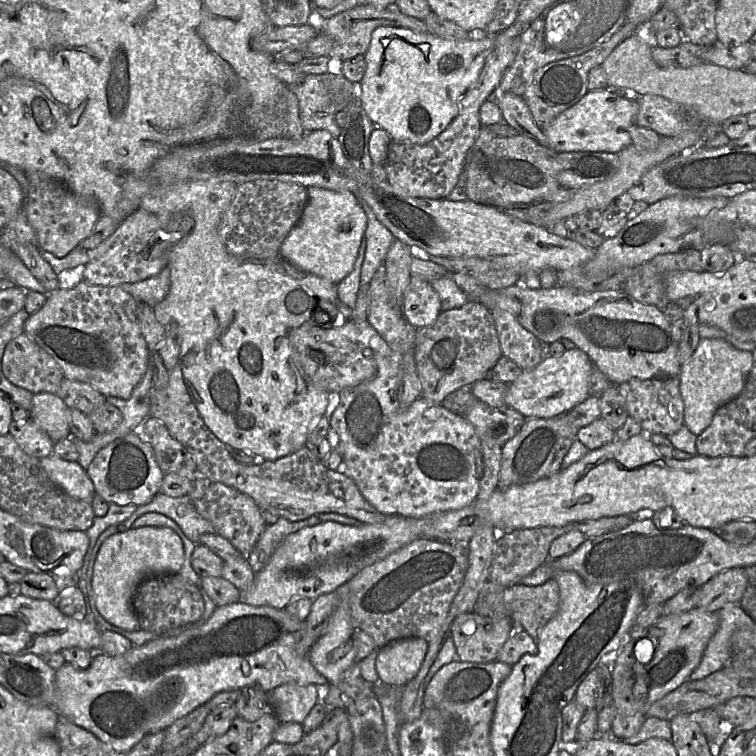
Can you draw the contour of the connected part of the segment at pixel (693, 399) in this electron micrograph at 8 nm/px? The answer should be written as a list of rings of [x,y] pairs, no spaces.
[[[701,339],[692,356],[683,365],[678,376],[684,402],[684,425],[696,436],[712,422],[717,409],[737,397],[754,367],[750,351],[736,349],[722,339]]]

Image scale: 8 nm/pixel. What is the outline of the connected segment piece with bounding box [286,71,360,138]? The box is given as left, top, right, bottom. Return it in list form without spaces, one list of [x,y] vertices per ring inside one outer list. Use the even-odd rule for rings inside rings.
[[[341,71],[305,75],[299,83],[286,84],[299,102],[299,116],[306,132],[324,129],[337,138],[342,128],[335,120],[335,114],[344,109],[353,99],[360,99],[360,83],[348,80]]]

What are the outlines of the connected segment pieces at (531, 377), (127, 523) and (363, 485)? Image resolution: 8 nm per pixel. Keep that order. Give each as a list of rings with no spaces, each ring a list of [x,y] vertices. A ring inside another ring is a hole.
[[[577,347],[566,349],[558,356],[542,359],[536,367],[530,370],[523,370],[514,382],[508,384],[505,406],[513,408],[525,418],[554,418],[560,416],[590,396],[590,379],[593,367],[589,357]]]
[[[160,491],[151,501],[138,506],[128,519],[113,524],[105,529],[99,535],[92,553],[94,553],[101,543],[104,542],[103,540],[106,536],[131,529],[132,523],[141,515],[148,512],[161,513],[172,519],[181,528],[185,536],[196,545],[199,544],[201,535],[206,533],[216,533],[212,524],[196,511],[189,495],[170,497]]]
[[[383,265],[370,281],[369,298],[366,320],[386,341],[392,352],[390,356],[378,358],[378,371],[372,379],[342,390],[338,394],[337,404],[331,405],[330,425],[334,446],[343,458],[342,471],[353,479],[363,497],[373,507],[388,516],[421,518],[465,508],[477,498],[479,492],[483,473],[481,440],[474,426],[463,415],[456,414],[425,397],[420,396],[406,409],[400,408],[402,356],[411,350],[414,351],[417,329],[406,320],[389,296]]]

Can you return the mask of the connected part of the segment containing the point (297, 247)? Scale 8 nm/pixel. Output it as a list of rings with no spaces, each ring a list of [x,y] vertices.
[[[306,188],[306,206],[299,222],[284,240],[281,256],[297,268],[338,285],[354,269],[367,228],[367,215],[350,191]]]

